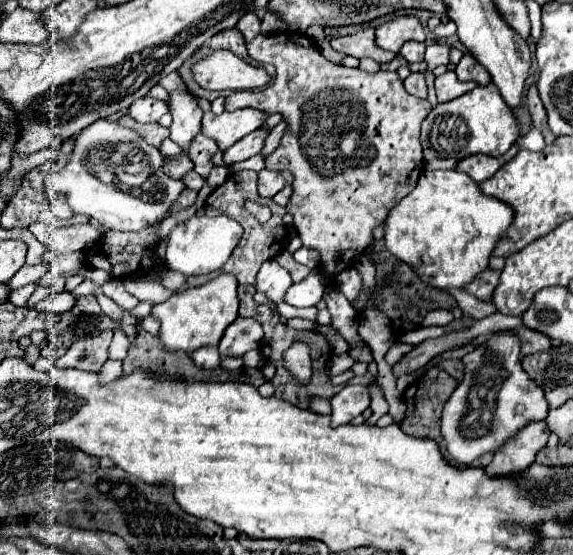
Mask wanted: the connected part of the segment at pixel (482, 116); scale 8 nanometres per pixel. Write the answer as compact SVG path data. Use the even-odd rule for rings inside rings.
M494 83L486 87L476 87L458 99L436 105L422 121L420 127L422 163L424 169L428 171L436 171L436 169L446 171L446 169L456 169L458 161L476 153L500 157L516 143L518 135L520 135L518 119L512 115L512 111L504 103Z

